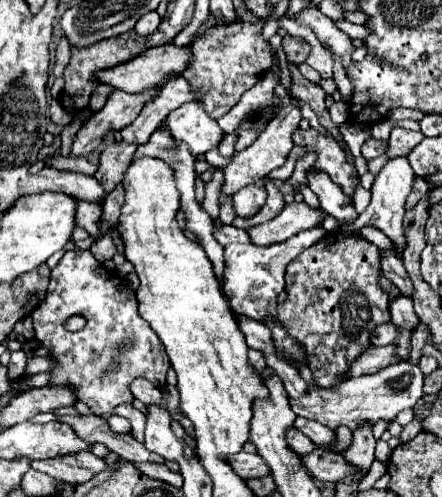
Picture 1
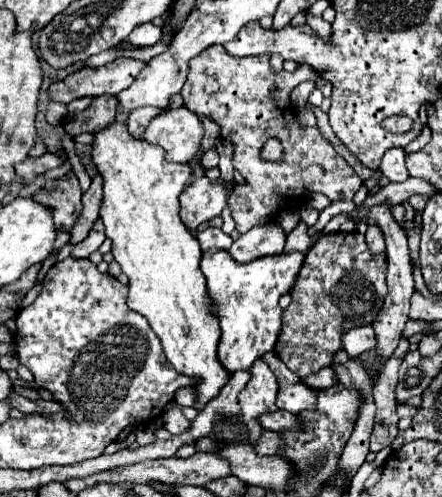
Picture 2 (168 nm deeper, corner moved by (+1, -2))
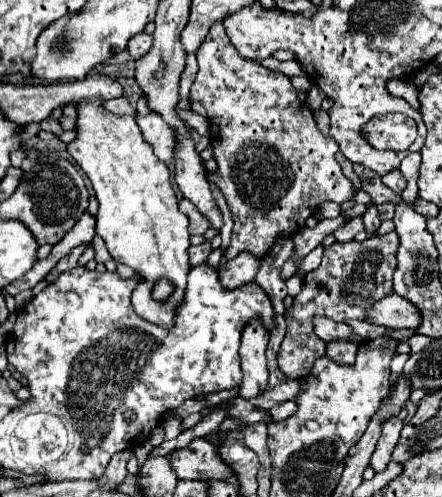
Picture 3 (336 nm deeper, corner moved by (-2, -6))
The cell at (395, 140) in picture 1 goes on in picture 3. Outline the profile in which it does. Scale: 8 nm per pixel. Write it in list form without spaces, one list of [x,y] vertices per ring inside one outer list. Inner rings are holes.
[[[396,169],[396,171],[390,171],[388,175],[384,175],[382,181],[384,181],[386,187],[390,187],[390,189],[396,191],[396,193],[402,193],[404,187],[406,187],[406,179],[404,179],[404,175],[402,175],[398,169]]]

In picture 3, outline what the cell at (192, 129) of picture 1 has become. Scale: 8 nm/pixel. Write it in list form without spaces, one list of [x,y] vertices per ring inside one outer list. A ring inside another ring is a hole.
[[[150,113],[146,117],[136,117],[136,123],[142,131],[142,137],[146,143],[152,145],[154,155],[162,161],[174,159],[174,145],[176,145],[176,133],[158,113]]]

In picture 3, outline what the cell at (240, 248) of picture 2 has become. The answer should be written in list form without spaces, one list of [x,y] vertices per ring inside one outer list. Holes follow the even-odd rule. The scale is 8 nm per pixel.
[[[242,253],[220,267],[220,271],[218,271],[220,283],[226,289],[236,289],[236,287],[242,287],[246,283],[252,283],[256,273],[258,273],[258,265],[260,265],[260,261],[254,255]]]

